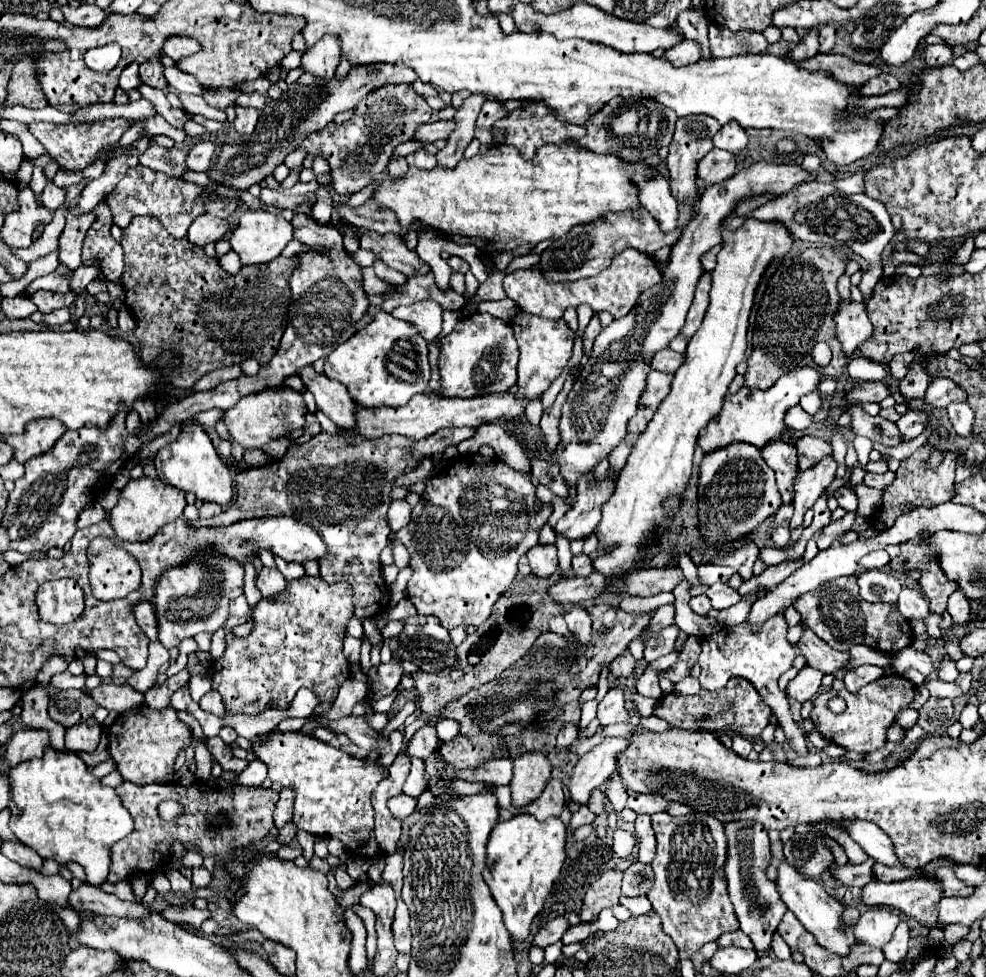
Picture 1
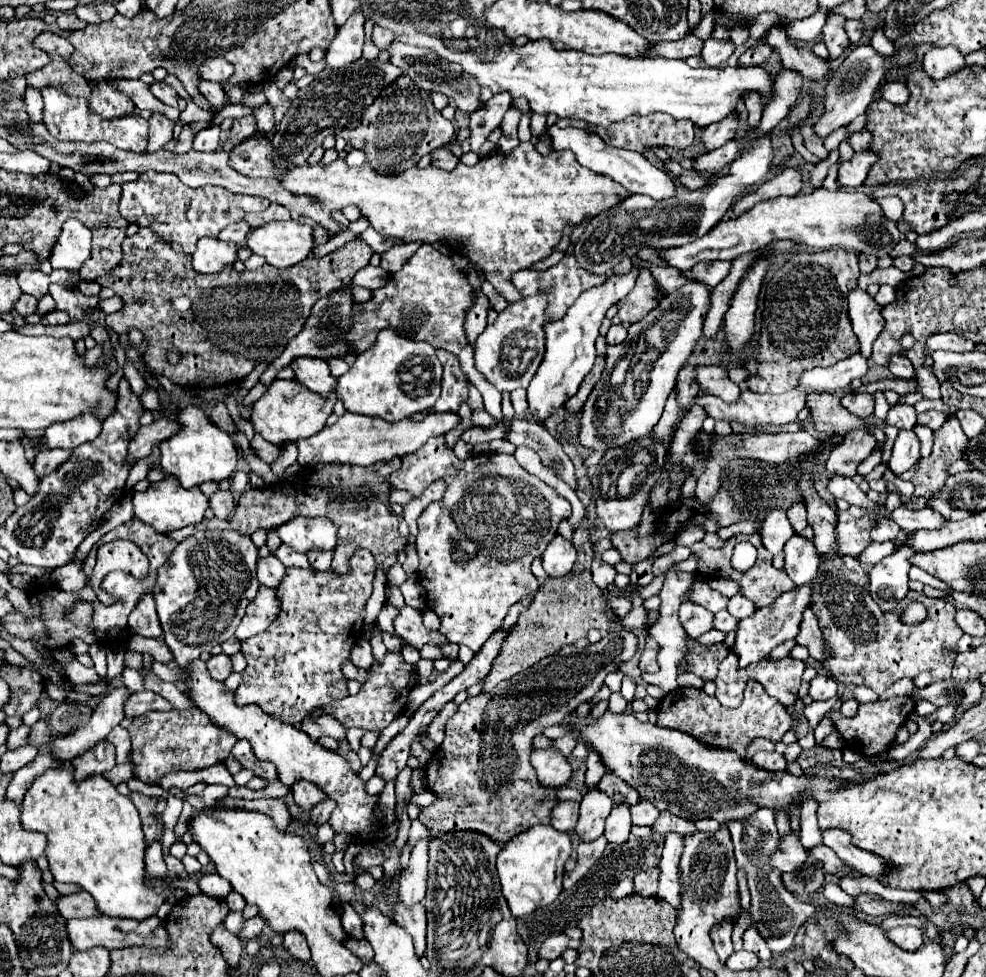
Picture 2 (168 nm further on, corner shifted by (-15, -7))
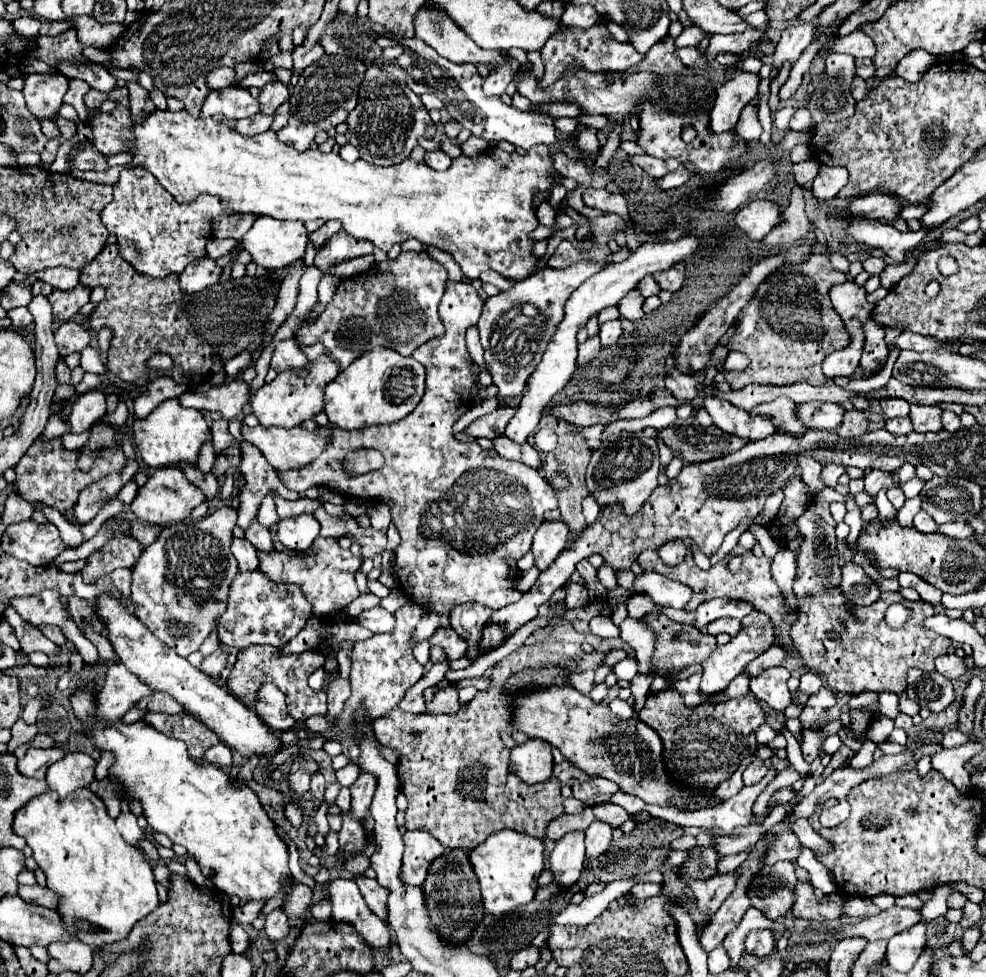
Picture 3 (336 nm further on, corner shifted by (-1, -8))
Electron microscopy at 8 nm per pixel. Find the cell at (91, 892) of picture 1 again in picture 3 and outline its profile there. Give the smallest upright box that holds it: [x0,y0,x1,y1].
[18,886,60,908]

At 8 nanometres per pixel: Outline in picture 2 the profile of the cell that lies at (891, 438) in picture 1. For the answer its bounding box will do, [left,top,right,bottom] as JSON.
[806,393,866,435]

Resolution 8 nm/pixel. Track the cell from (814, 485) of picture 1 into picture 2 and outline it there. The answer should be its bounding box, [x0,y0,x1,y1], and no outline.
[826,431,876,477]

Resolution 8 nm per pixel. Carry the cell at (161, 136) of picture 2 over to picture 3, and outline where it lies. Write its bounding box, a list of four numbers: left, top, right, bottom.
[126,82,154,120]

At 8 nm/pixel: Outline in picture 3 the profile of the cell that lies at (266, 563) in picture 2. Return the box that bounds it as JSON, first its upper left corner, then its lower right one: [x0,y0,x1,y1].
[230,538,258,572]

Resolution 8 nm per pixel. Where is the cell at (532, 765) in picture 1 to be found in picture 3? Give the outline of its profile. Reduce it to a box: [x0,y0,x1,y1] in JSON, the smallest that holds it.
[510,740,552,784]

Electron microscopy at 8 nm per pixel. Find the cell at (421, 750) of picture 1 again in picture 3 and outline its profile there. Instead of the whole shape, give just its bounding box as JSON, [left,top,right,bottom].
[426,688,458,714]

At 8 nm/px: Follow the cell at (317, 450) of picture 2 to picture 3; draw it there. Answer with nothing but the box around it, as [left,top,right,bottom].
[242,424,334,472]

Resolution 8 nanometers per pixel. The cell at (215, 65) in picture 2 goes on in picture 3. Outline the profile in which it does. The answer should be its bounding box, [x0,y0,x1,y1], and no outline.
[206,68,234,90]

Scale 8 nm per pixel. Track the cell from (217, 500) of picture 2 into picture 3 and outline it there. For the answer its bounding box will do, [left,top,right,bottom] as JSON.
[182,466,218,502]

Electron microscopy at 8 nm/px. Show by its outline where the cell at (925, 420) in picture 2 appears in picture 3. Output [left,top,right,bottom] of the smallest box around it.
[886,416,912,434]

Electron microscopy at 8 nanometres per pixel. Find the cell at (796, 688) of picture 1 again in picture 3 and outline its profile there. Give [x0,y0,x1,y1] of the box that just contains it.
[800,672,822,696]

